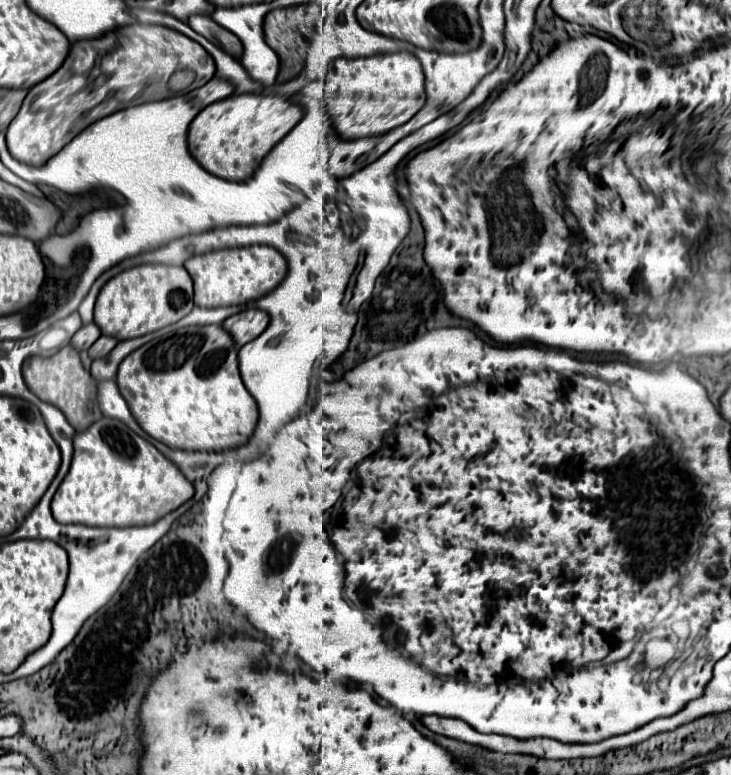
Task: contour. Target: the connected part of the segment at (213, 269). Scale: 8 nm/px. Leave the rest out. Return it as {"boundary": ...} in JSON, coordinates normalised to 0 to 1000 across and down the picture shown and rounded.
{"boundary":[[[334,317],[334,320],[304,320],[263,330],[252,338],[252,346],[265,361],[265,390],[276,397],[323,395],[342,387],[353,387],[386,364],[391,356],[391,333],[372,317]]]}

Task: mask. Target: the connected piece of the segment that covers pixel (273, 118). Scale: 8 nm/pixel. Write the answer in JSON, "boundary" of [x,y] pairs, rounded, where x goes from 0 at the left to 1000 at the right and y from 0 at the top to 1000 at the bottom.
{"boundary":[[[317,121],[309,129],[298,129],[287,137],[282,137],[260,160],[257,168],[257,194],[271,206],[271,212],[279,214],[293,227],[301,227],[306,232],[337,232],[347,225],[347,219],[356,214],[358,204],[410,157],[416,150],[413,139],[399,134],[397,129],[386,124],[364,124],[364,121]]]}

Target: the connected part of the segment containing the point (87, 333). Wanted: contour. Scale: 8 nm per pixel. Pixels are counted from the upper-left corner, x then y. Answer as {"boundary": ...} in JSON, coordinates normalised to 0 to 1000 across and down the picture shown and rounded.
{"boundary":[[[126,415],[126,418],[118,418],[118,421],[112,421],[101,434],[98,434],[98,439],[96,439],[96,444],[104,449],[104,452],[120,452],[131,439],[134,439],[134,434],[137,434],[140,428],[137,428],[137,423]]]}

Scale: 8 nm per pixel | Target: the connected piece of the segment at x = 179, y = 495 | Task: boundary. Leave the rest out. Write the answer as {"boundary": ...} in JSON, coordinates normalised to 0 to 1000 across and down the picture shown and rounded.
{"boundary":[[[137,539],[120,555],[101,563],[101,591],[96,609],[71,643],[71,663],[82,676],[118,676],[118,679],[192,679],[211,676],[230,661],[249,653],[265,640],[263,622],[233,596],[211,573],[192,565],[170,545],[156,539]]]}

